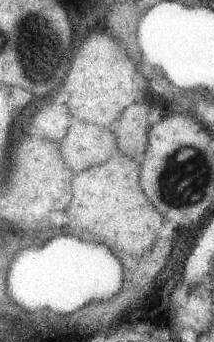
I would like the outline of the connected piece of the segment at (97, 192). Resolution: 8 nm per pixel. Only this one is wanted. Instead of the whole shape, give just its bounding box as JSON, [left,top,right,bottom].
[69,156,165,256]

